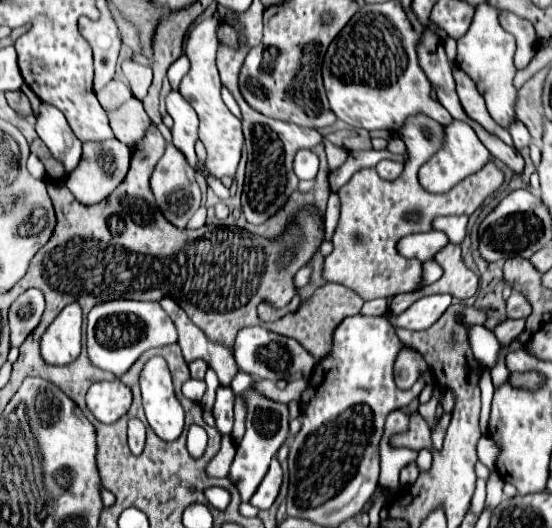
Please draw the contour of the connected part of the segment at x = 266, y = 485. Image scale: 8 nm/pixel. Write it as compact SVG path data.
M275 457L271 461L271 467L269 467L265 479L261 481L257 493L251 497L251 505L257 509L269 509L279 495L281 483L283 483L283 467L281 467L279 459Z

